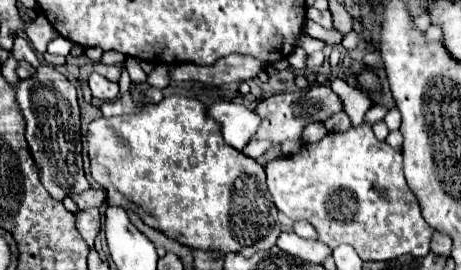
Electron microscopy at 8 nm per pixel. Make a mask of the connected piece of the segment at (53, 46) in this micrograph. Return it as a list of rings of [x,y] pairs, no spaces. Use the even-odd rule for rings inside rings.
[[[58,36],[49,42],[47,52],[50,54],[67,56],[70,54],[72,46],[73,43],[70,40],[62,36]]]

